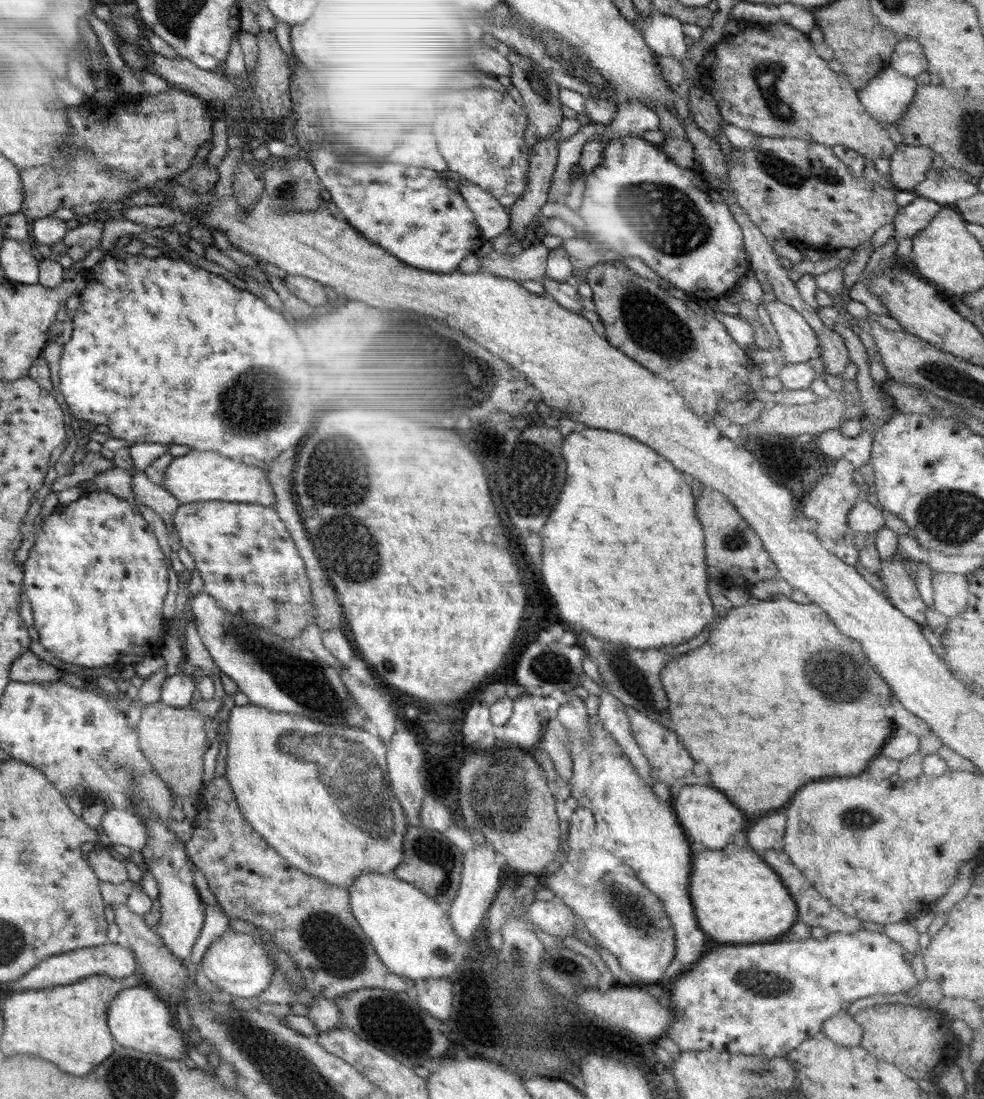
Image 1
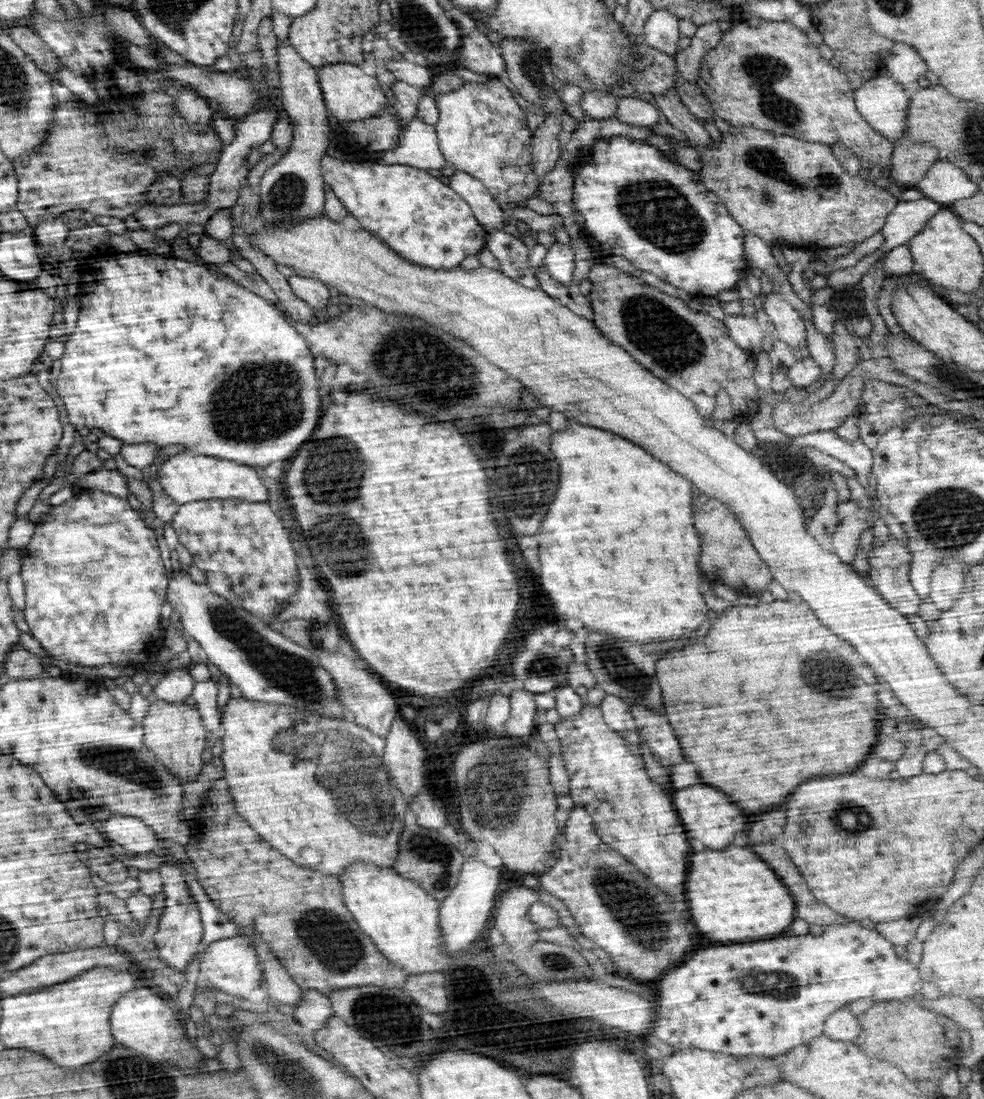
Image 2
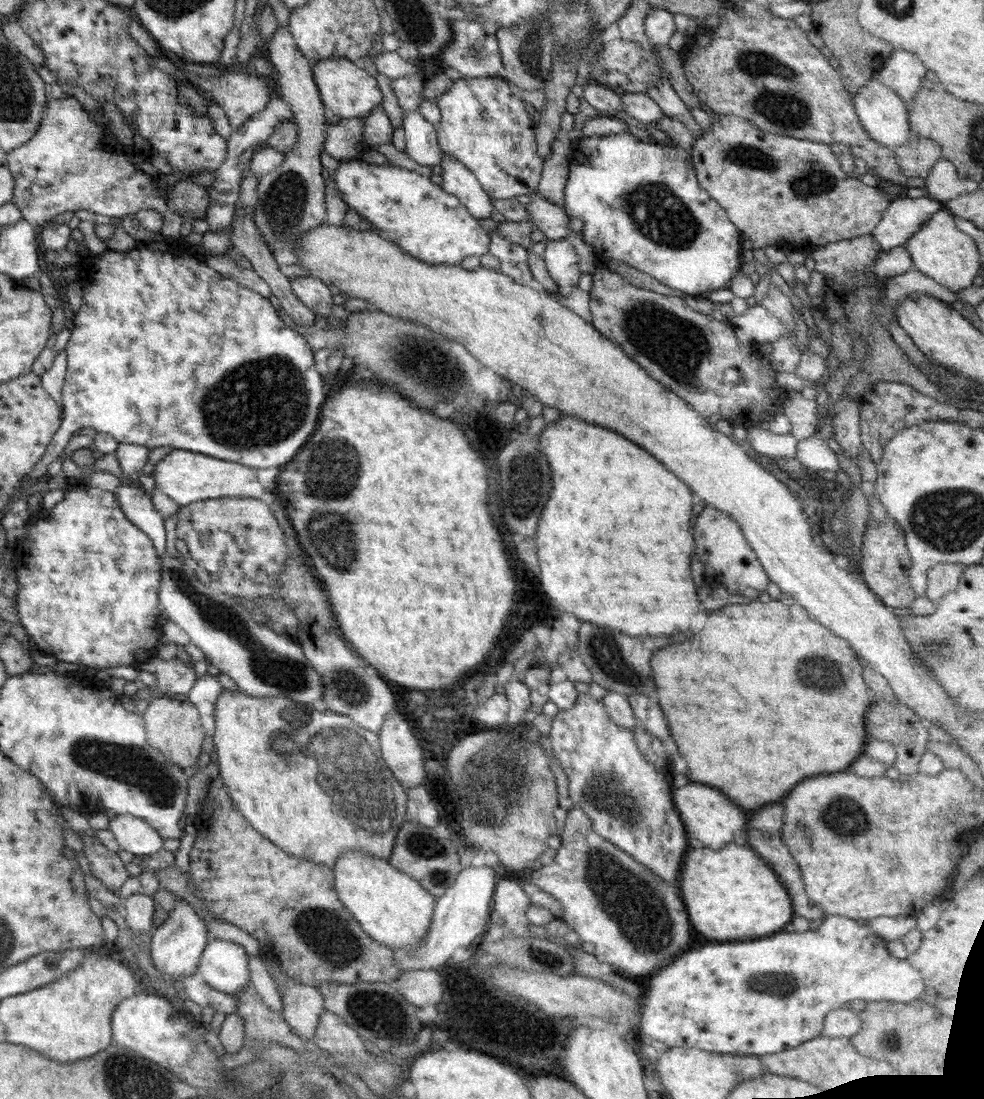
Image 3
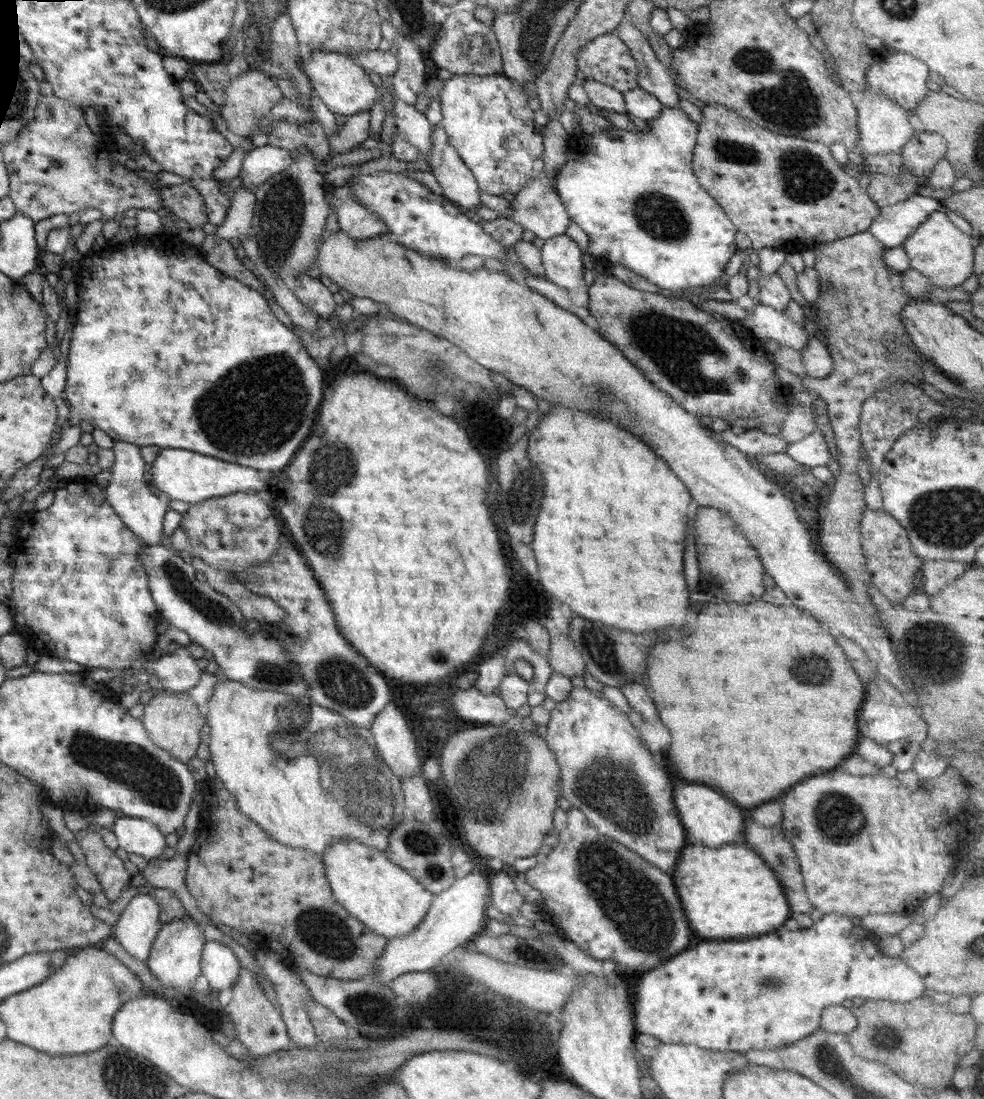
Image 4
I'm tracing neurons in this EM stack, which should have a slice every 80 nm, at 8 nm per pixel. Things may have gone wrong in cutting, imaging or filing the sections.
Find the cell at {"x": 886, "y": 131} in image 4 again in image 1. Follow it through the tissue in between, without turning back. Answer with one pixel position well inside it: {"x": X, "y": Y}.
{"x": 887, "y": 97}

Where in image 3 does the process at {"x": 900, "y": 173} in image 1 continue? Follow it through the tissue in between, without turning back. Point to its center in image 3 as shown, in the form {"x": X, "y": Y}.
{"x": 917, "y": 156}

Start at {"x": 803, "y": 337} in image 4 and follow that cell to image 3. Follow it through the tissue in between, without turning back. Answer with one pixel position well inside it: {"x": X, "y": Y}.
{"x": 758, "y": 326}

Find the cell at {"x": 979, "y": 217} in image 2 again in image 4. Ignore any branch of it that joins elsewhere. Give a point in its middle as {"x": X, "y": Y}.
{"x": 978, "y": 205}

